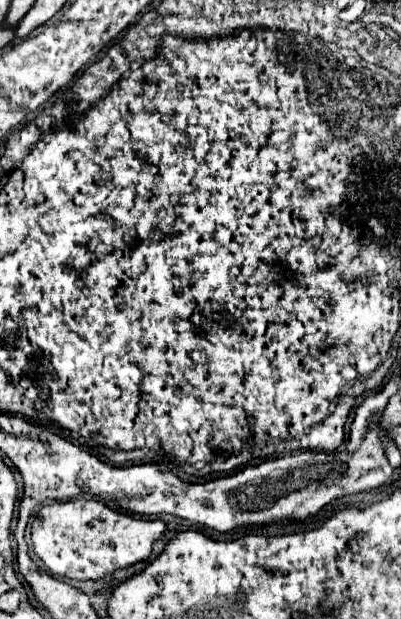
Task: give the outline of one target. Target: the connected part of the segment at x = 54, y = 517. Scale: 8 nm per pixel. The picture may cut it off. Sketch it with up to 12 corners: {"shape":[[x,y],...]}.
{"shape":[[98,500],[42,506],[34,554],[56,576],[98,580],[146,560],[162,520]]}

